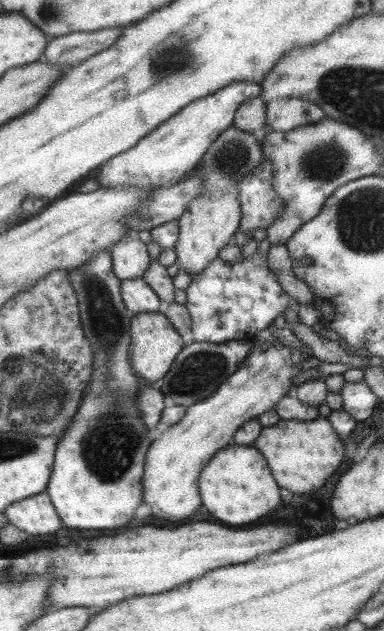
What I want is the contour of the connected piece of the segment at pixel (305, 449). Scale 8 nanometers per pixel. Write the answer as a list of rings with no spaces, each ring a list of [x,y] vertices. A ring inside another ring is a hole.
[[[319,417],[311,421],[281,419],[271,427],[263,427],[253,446],[268,461],[280,487],[286,487],[294,493],[308,493],[324,487],[324,483],[340,469],[344,461],[341,438],[327,418]]]

